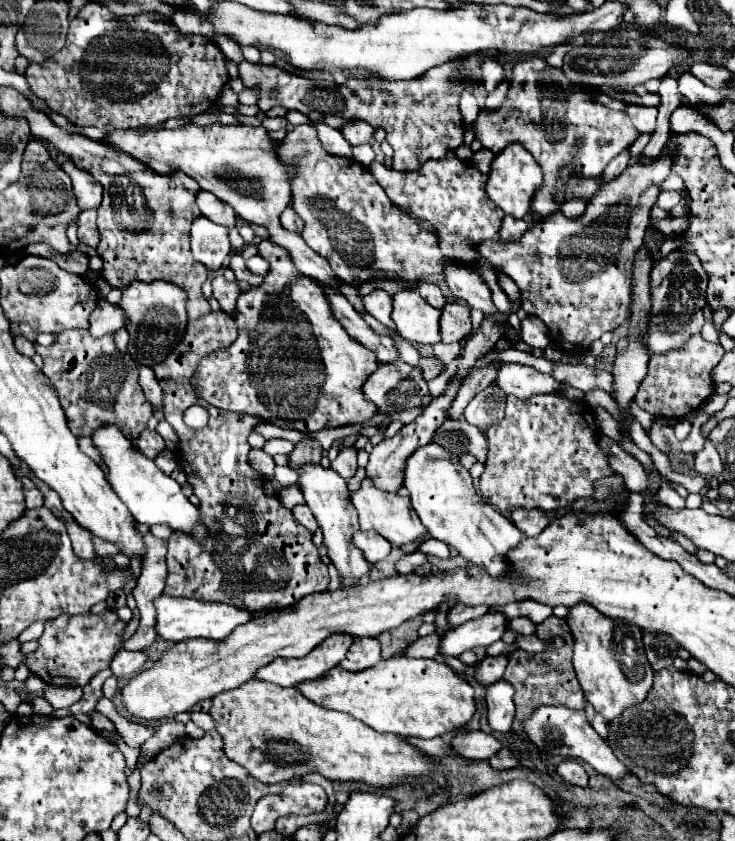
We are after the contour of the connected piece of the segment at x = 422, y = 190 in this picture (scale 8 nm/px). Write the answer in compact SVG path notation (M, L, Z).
M448 153L442 159L430 159L414 171L396 171L384 167L378 161L372 161L370 173L378 179L380 187L386 191L394 207L422 221L428 221L434 227L442 255L448 255L456 263L474 265L474 261L478 259L474 247L478 247L482 241L496 239L500 231L504 213L500 207L490 203L490 197L486 193L488 177L474 165L460 161L454 153Z

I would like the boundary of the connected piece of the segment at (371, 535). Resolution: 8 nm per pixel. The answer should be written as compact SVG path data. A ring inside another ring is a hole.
M356 531L352 535L352 541L362 551L362 555L370 565L382 561L392 549L392 545L386 543L386 539L382 539L382 535L378 535L374 531Z

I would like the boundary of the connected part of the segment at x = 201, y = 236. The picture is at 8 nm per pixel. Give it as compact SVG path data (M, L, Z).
M204 215L198 217L192 223L190 249L194 261L202 263L206 269L220 269L232 251L228 239L228 227L216 225Z

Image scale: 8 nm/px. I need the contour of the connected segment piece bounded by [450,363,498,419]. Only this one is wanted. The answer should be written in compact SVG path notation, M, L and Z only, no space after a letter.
M486 363L474 371L470 371L466 383L462 383L462 387L458 389L458 395L454 399L454 407L450 409L450 417L452 419L460 419L462 411L466 409L466 403L470 403L470 399L480 393L482 389L486 389L492 381L496 381L498 377L498 367L492 363Z

